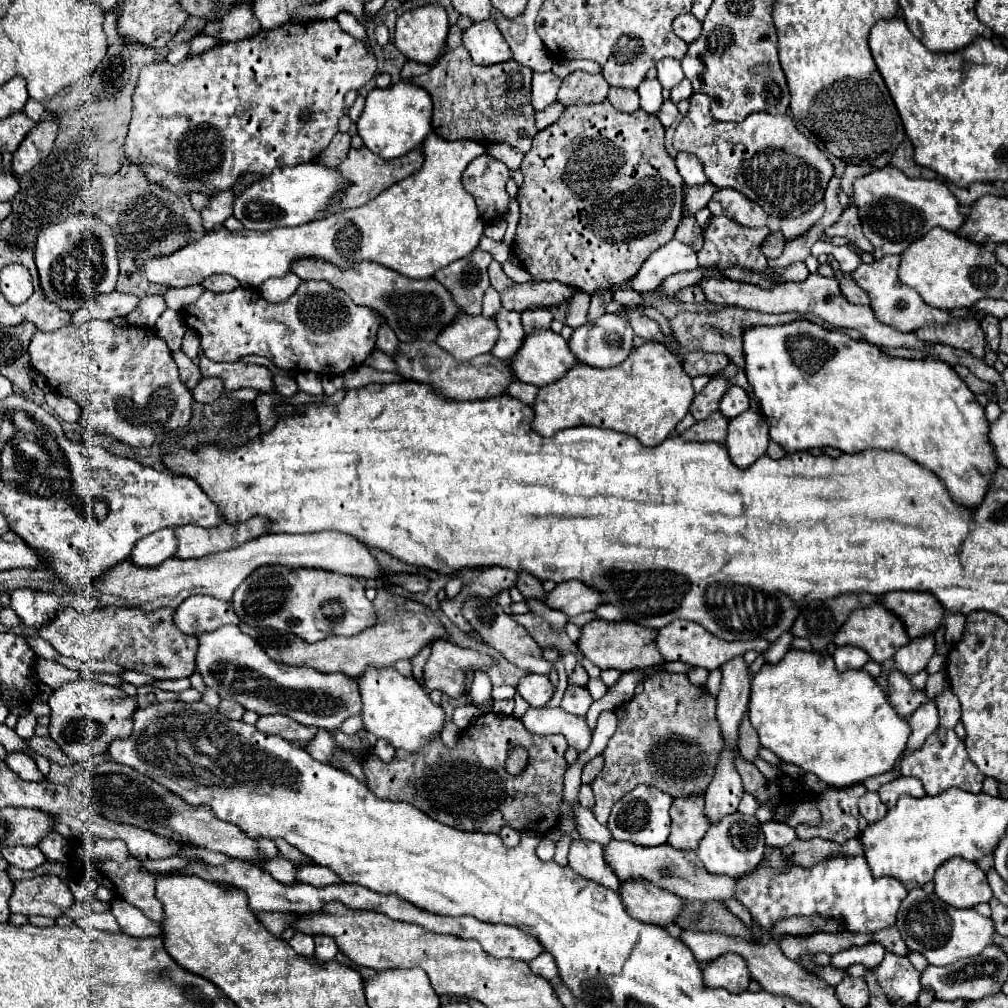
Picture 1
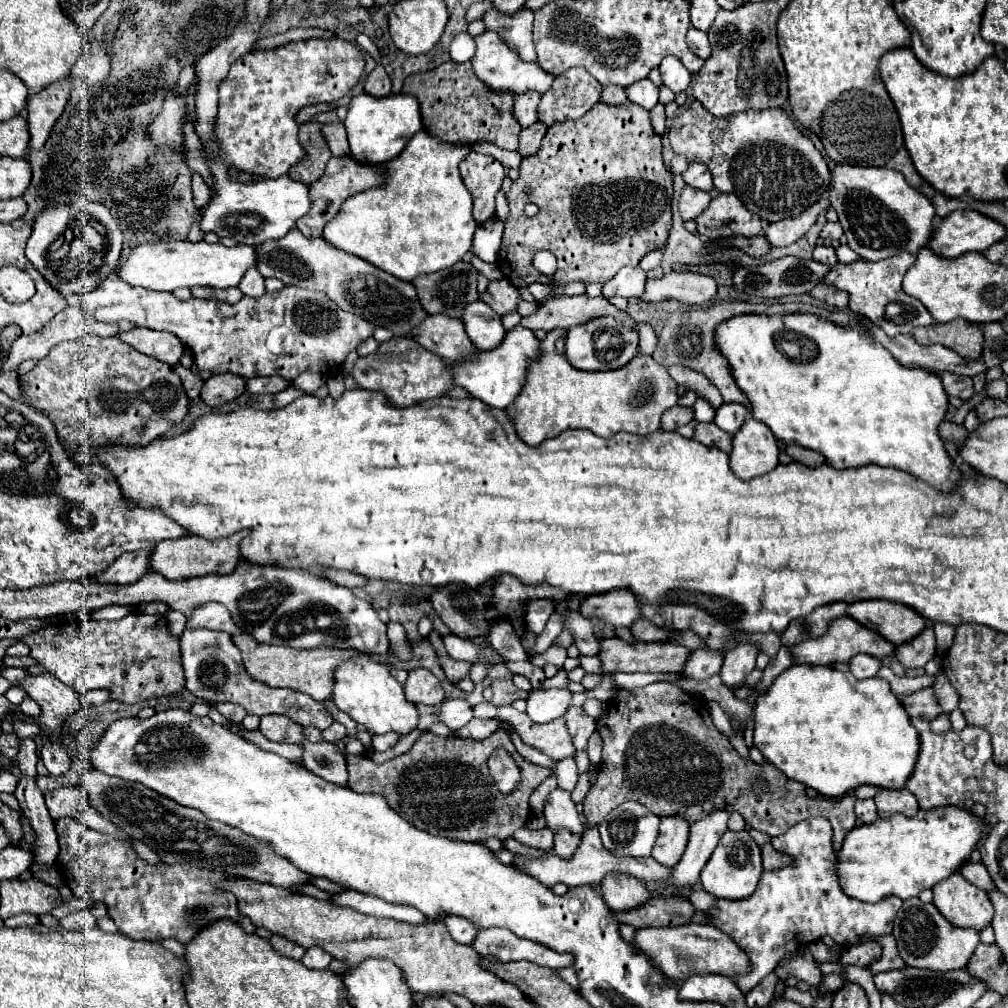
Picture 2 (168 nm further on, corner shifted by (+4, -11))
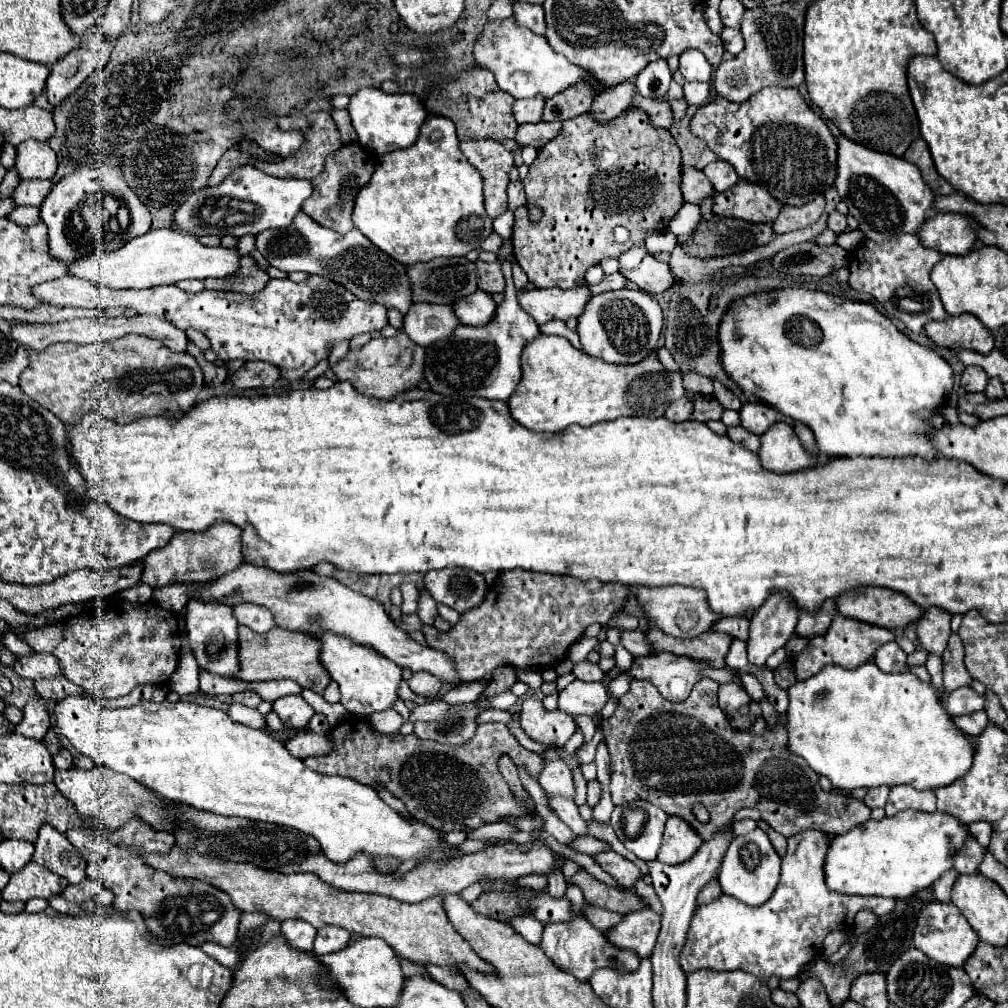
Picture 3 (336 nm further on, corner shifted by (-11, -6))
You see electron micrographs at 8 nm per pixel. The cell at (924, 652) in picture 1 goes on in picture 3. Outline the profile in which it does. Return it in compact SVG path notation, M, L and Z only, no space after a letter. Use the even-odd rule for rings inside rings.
M937 607L923 613L923 617L917 621L917 639L921 647L931 655L943 655L947 649L947 639L951 635L951 613L941 611Z

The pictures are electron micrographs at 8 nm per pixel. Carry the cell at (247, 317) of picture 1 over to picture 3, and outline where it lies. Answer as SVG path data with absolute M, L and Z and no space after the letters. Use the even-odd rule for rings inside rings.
M65 275L33 287L33 293L55 307L125 307L133 309L137 315L167 319L175 327L181 327L181 331L195 329L205 333L211 341L211 349L221 361L267 361L279 367L281 377L289 381L301 379L311 367L323 361L329 347L349 341L361 333L381 331L387 325L387 309L383 305L365 303L345 287L317 275L309 275L301 283L293 283L289 279L269 279L263 291L253 295L207 289L201 293L187 293L175 285L145 291L109 289L95 287L95 283L87 283L87 279L79 279L75 275Z

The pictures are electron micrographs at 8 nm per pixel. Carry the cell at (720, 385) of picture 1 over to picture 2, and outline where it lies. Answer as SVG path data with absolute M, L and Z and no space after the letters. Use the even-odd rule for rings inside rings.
M674 406L674 408L670 408L670 410L666 410L666 412L662 414L660 426L662 426L662 430L676 430L678 426L688 424L690 420L694 420L694 412L692 412L690 408Z

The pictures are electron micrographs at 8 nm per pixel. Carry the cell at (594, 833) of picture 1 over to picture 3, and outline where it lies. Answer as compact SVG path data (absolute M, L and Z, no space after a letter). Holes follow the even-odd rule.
M549 761L543 773L539 775L539 785L549 797L575 799L575 781L563 761Z

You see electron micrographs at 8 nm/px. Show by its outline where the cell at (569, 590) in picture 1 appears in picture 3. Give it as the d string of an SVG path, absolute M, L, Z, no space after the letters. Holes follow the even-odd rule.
M675 585L675 587L639 587L635 593L635 599L637 599L637 605L641 607L641 611L645 613L645 617L655 621L655 625L659 629L663 629L665 633L669 633L673 637L697 637L697 635L705 633L717 621L715 613L709 609L709 605L705 601L705 593L699 589L693 589L693 587L679 587L679 585ZM681 611L695 611L697 613L697 623L689 631L683 631L677 625L677 615Z

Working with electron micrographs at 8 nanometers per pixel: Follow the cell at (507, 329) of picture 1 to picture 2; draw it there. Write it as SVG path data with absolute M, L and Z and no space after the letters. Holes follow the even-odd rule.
M480 300L468 304L460 320L472 344L480 350L492 350L504 338L506 330L500 322L500 316L496 316L496 312L492 312L492 308L488 308L488 304Z

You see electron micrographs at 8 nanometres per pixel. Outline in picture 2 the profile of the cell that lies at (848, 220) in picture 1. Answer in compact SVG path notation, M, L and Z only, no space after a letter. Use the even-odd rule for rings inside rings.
M826 222L826 226L822 228L822 232L820 232L820 236L826 240L838 240L840 236L842 236L844 232L842 232L842 228L840 228L840 224L836 222L836 224L832 224L832 222Z

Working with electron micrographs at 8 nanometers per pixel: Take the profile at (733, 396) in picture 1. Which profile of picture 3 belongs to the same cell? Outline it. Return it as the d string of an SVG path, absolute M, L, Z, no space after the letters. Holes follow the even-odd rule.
M745 403L739 409L739 419L741 419L741 425L747 431L755 433L755 435L761 435L763 431L767 431L767 427L771 427L775 421L784 421L788 424L794 423L791 418L779 415L767 403Z

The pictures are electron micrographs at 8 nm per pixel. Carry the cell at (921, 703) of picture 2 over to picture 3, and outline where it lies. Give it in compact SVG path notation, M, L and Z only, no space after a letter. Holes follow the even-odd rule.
M961 687L961 689L947 693L943 703L945 703L945 711L955 717L955 715L965 715L965 713L973 713L973 711L983 709L985 697L977 695L971 687Z

